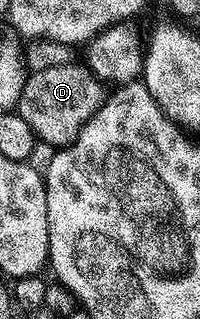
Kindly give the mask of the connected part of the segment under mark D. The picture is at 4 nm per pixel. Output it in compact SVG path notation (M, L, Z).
M65 64L64 67L47 68L45 71L30 71L17 112L33 128L36 139L48 142L56 148L69 145L81 132L85 123L103 106L104 83L95 77L86 65Z

